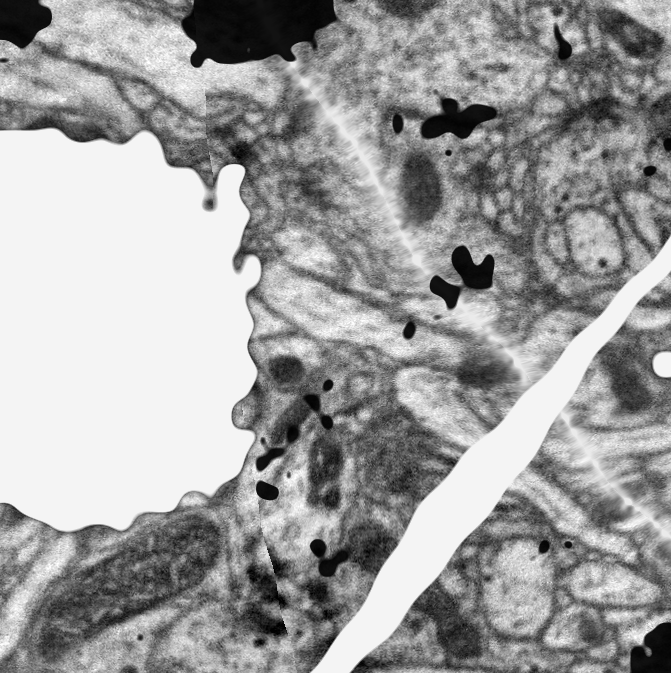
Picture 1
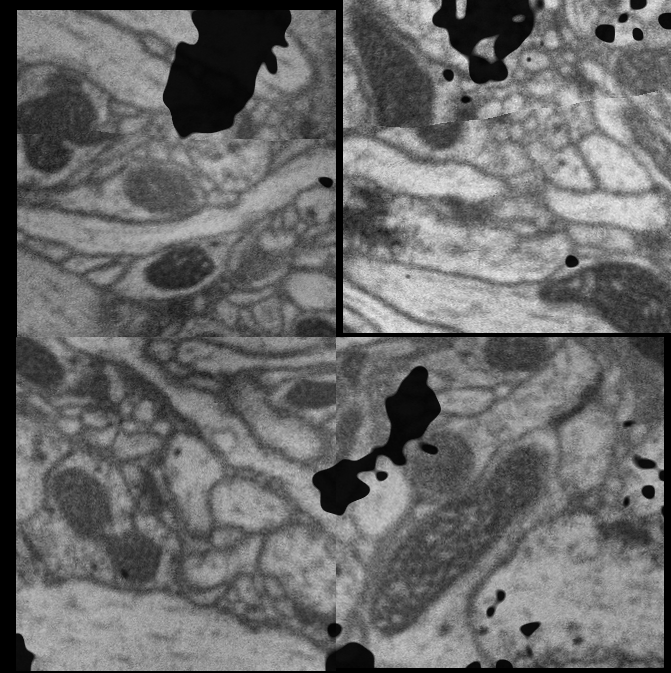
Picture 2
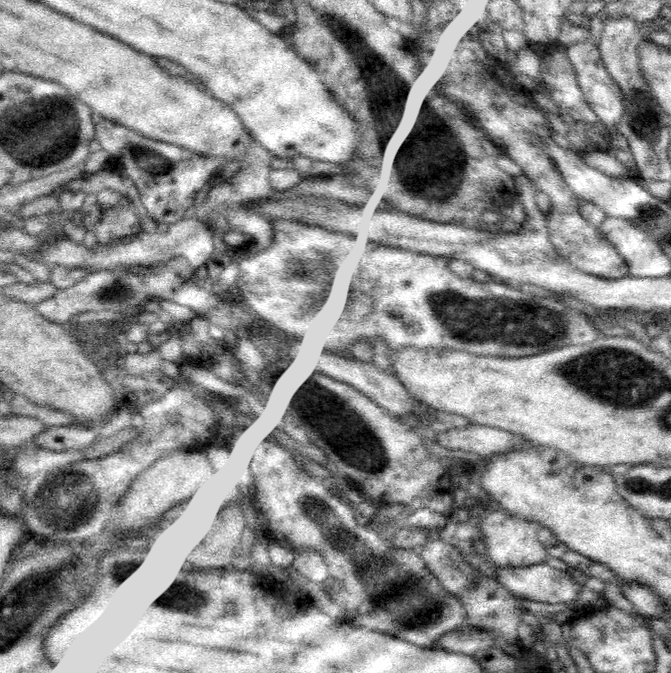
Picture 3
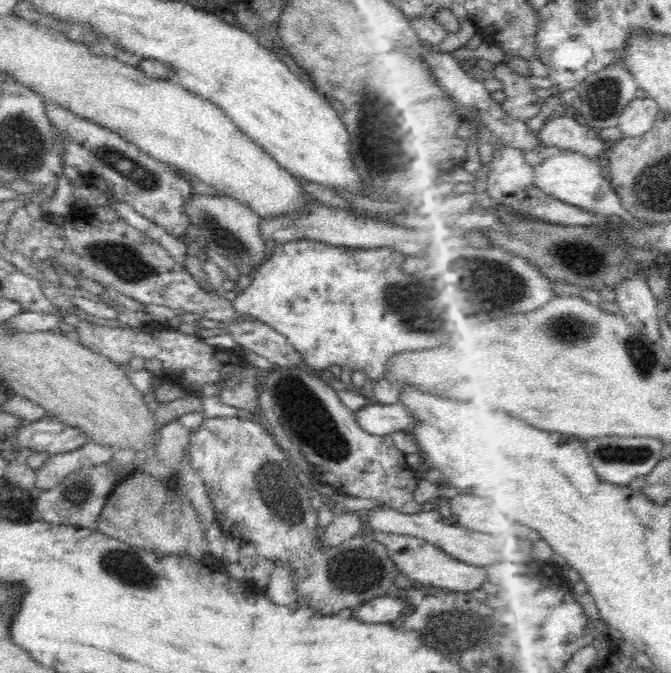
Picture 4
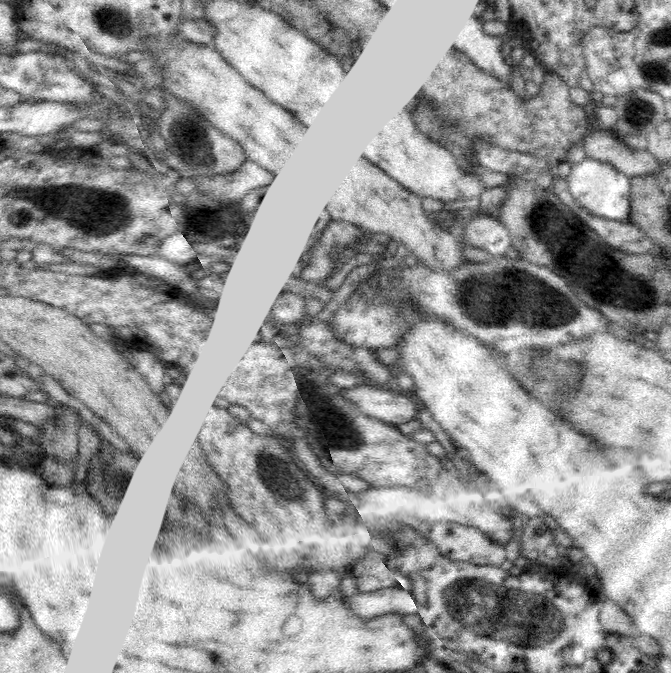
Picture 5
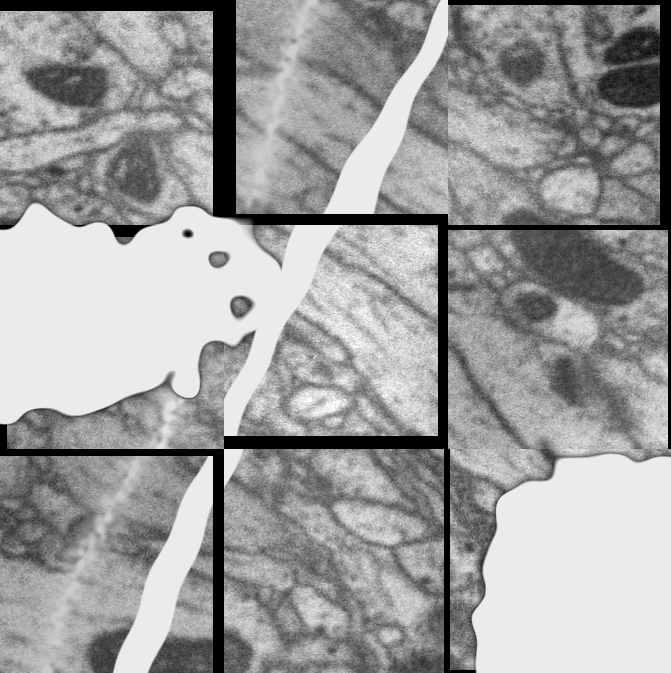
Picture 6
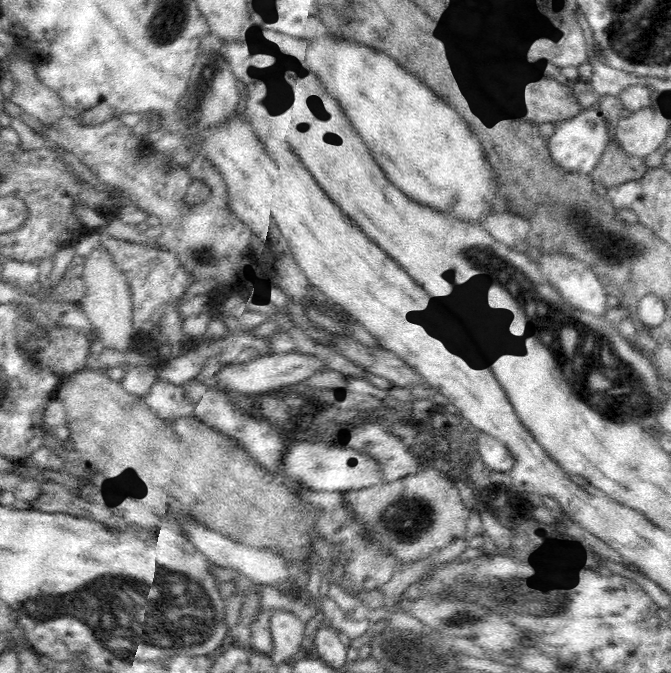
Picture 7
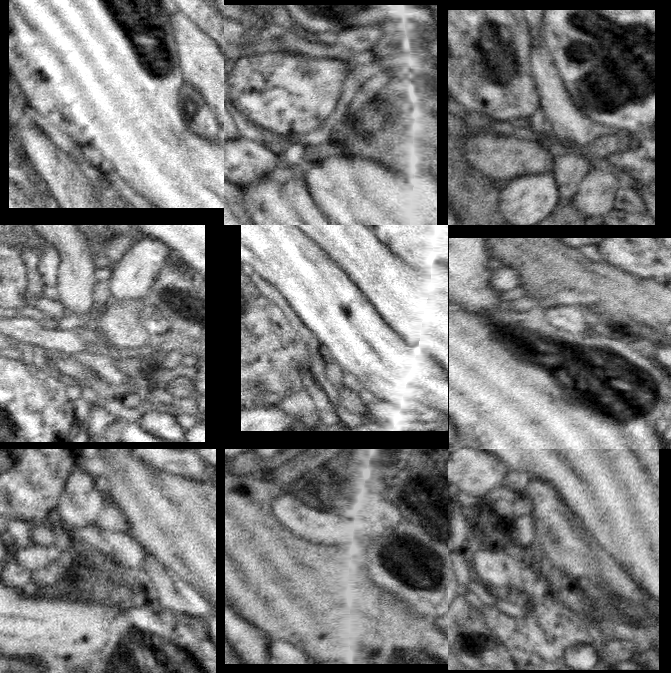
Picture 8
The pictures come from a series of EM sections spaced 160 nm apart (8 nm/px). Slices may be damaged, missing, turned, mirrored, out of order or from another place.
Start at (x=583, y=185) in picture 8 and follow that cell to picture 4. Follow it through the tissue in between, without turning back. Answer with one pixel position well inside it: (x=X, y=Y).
(x=637, y=118)

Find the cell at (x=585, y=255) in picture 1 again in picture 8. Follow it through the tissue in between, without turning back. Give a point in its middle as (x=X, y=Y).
(x=526, y=202)

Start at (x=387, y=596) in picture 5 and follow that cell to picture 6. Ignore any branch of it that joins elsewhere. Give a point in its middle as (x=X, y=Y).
(x=321, y=618)

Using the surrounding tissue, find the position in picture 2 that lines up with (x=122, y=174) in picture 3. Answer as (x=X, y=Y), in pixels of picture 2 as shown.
(x=172, y=154)

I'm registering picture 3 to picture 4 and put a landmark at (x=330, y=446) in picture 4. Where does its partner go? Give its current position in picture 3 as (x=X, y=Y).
(x=370, y=471)

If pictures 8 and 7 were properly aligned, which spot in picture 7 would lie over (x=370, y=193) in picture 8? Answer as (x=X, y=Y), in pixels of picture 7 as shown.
(x=410, y=119)

